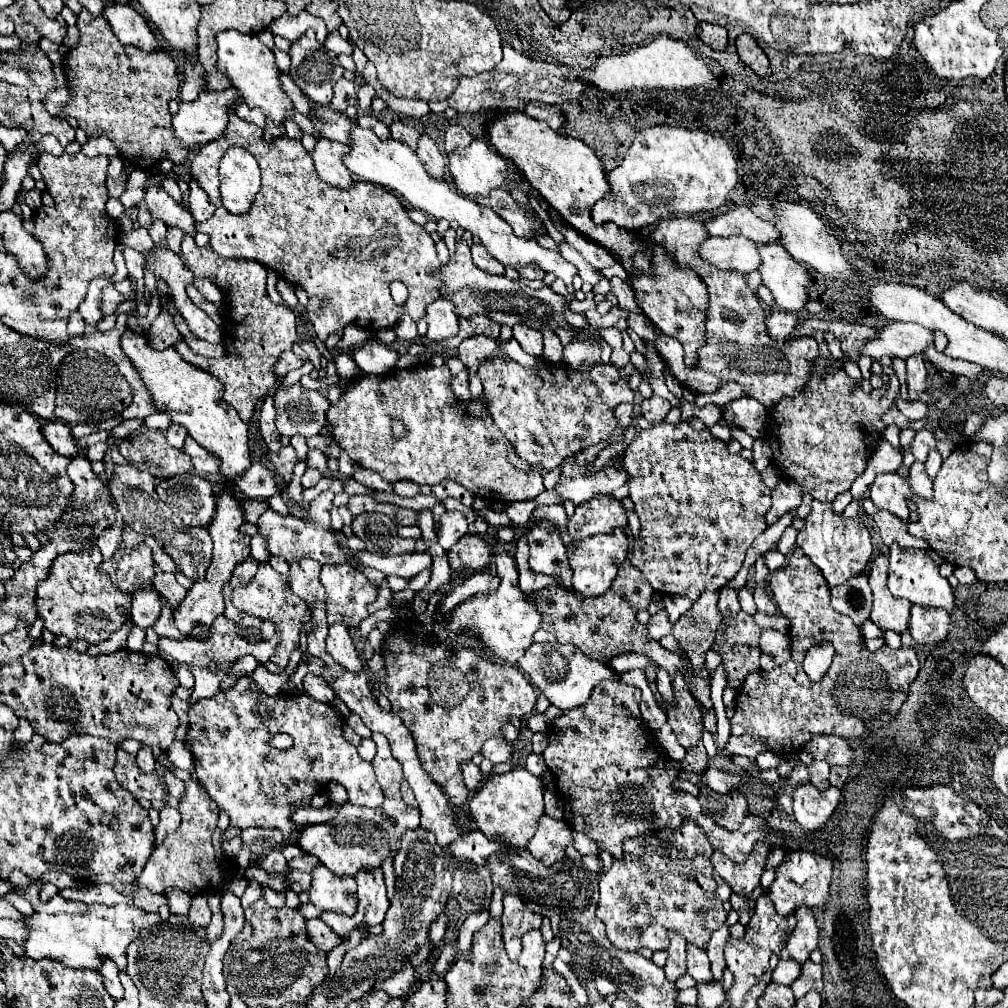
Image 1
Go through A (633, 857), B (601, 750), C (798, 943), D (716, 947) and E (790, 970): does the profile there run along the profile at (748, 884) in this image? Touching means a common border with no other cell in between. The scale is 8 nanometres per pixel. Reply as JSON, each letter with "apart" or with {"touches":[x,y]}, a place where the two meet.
{"A":{"touches":[711,862]},"B":{"touches":[748,855]},"C":"apart","D":"apart","E":"apart"}

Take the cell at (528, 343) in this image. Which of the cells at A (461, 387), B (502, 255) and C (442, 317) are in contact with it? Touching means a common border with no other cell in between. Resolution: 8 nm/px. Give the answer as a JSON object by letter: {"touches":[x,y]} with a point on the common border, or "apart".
{"A":"apart","B":"apart","C":"apart"}

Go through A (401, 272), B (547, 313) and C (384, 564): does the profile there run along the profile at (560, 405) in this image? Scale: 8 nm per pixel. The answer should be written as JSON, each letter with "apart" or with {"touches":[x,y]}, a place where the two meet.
{"A":"apart","B":"apart","C":"apart"}

